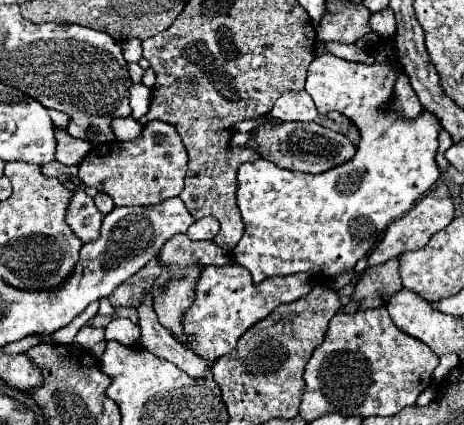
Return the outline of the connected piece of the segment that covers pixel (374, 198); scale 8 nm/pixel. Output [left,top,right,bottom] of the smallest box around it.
[230,41,440,283]

